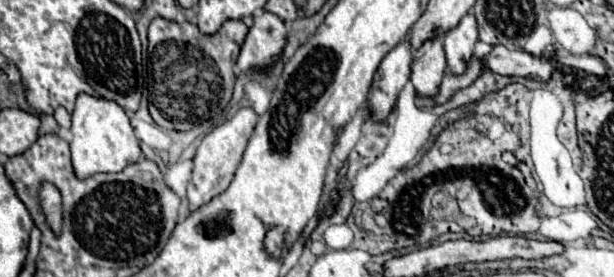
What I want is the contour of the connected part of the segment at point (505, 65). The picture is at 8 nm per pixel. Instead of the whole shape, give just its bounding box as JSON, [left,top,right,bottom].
[483,45,553,81]

